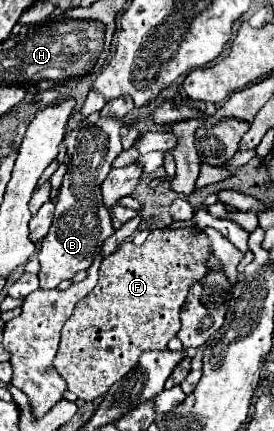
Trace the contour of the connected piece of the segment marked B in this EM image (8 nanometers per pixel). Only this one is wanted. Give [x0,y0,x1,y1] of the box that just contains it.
[38,113,122,289]

